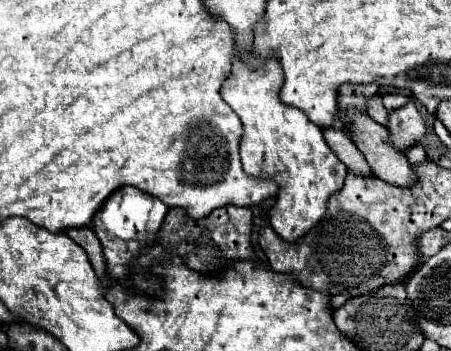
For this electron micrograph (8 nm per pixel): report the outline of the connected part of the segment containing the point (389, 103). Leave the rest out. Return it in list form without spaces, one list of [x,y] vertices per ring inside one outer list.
[[[385,92],[385,94],[383,94],[383,104],[385,104],[387,110],[401,108],[401,106],[405,106],[409,100],[411,100],[409,96],[403,96],[403,94],[399,94],[399,92]]]

